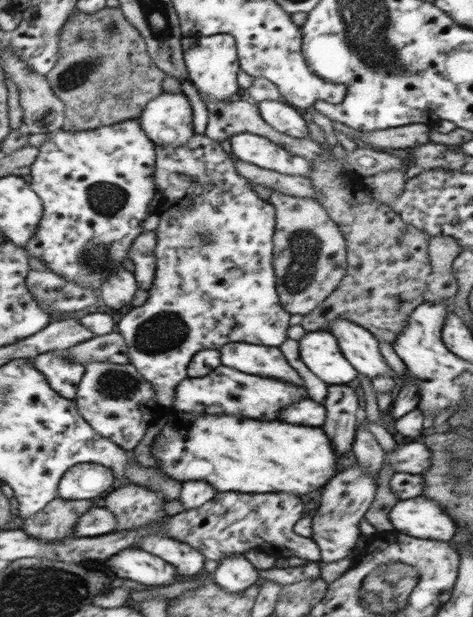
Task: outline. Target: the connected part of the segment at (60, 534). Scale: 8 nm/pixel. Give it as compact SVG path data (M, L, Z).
M55 498L34 518L25 518L23 531L31 538L46 543L60 543L75 536L78 518L94 507L99 507L92 499L63 500Z

